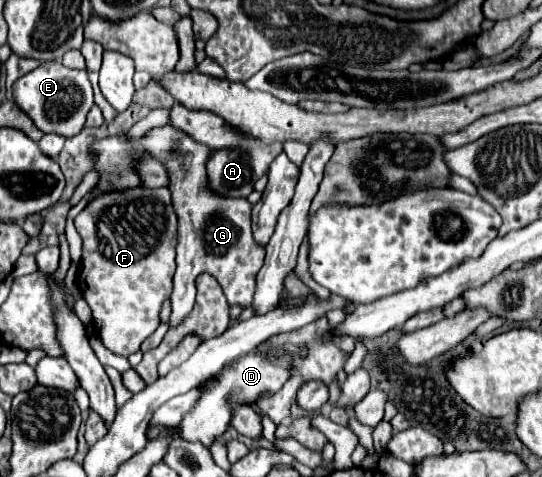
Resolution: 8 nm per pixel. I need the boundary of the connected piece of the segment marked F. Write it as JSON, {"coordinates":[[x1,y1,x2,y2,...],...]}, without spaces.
{"coordinates":[[136,188,126,192,102,194,76,216,74,224,84,240,78,288,92,308,96,334,110,352,118,356,130,356,132,352,138,352,140,344,158,328,160,306,172,294,172,276,176,270,176,212,172,210,170,190]]}

